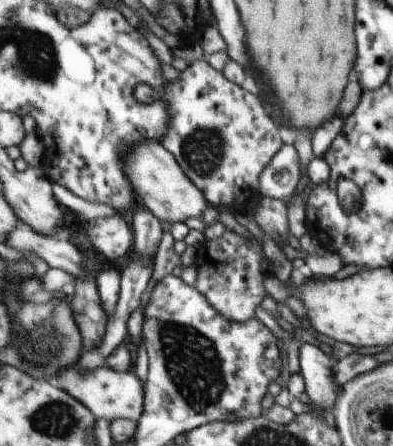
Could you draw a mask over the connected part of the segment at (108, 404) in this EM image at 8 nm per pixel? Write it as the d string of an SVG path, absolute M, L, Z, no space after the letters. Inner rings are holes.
M106 365L93 370L67 366L57 373L53 382L69 396L79 400L96 420L126 418L137 423L143 414L144 391L142 383L133 372L117 372Z

